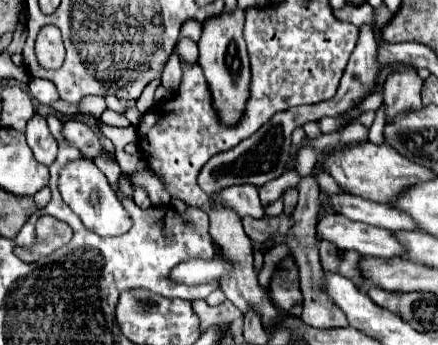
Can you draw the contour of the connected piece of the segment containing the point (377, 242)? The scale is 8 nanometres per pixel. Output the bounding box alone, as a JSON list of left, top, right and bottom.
[317,215,405,257]

